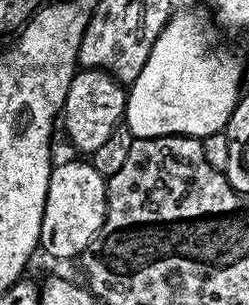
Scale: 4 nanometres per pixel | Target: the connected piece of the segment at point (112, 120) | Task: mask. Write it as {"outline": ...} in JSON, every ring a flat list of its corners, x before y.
{"outline":[[77,70,66,93,62,112,62,131,64,127,69,141,81,151,77,151,81,156,91,157,94,149,99,149,110,138,110,133,114,133,117,127,121,126,124,106,127,104,128,91,107,71]]}

